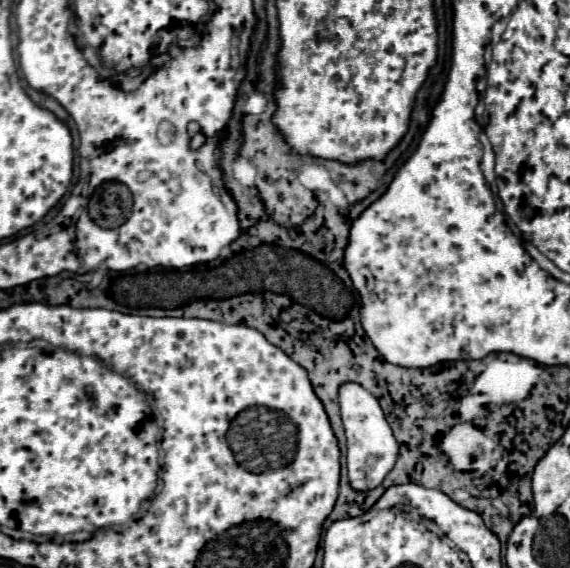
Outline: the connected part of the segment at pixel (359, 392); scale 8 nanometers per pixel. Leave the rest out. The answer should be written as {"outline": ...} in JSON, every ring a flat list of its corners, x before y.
{"outline":[[345,383,339,389,339,407,341,421,347,437,347,471,349,483,355,491,369,491,381,485,387,473,393,469,399,453,399,445,393,437,393,431,377,403,377,399,357,383]]}

